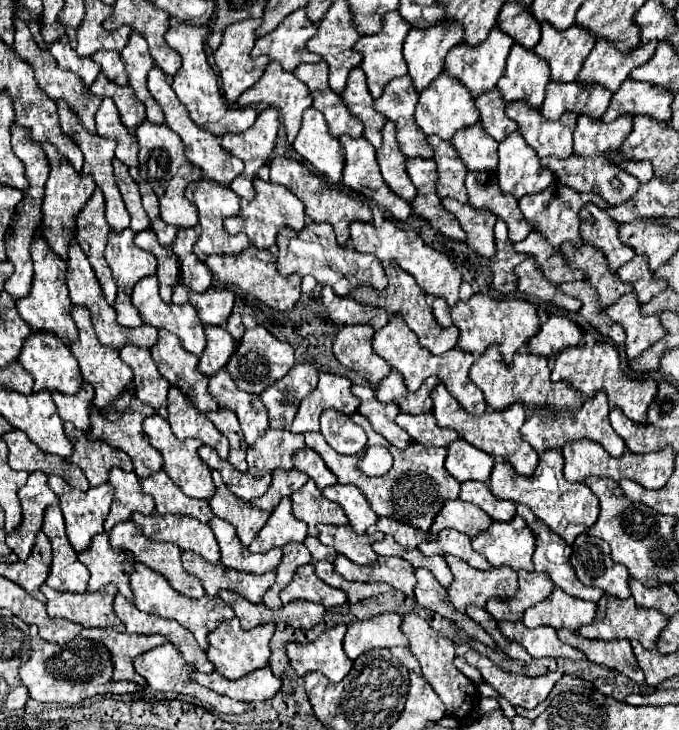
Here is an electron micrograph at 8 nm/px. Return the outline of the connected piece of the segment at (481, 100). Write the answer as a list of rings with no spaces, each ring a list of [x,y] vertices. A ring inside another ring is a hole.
[[[492,89],[476,99],[476,109],[480,111],[480,123],[486,135],[490,135],[498,143],[518,129],[518,125],[504,115],[504,107],[506,103],[500,97],[498,89]]]

